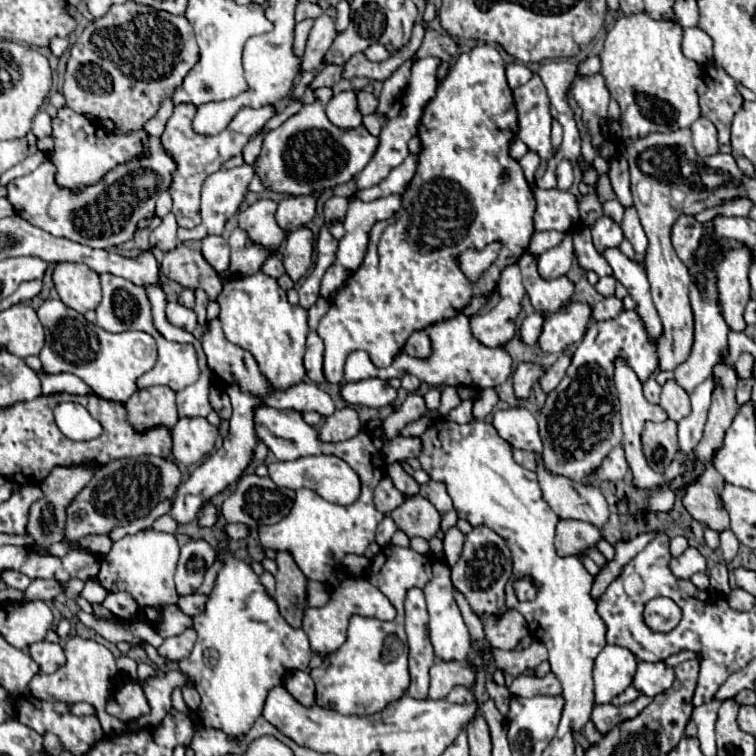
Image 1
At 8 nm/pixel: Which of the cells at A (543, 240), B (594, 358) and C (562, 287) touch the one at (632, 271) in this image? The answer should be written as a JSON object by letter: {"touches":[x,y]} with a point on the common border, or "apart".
{"A":"apart","B":{"touches":[644,328]},"C":"apart"}

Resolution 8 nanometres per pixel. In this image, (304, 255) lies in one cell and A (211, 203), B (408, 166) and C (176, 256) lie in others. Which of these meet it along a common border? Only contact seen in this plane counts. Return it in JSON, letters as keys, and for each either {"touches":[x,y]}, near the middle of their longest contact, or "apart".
{"A":"apart","B":"apart","C":"apart"}

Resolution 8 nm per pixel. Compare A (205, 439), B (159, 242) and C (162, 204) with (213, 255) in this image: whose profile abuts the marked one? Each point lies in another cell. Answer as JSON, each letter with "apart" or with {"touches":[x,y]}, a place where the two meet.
{"A":"apart","B":"apart","C":"apart"}

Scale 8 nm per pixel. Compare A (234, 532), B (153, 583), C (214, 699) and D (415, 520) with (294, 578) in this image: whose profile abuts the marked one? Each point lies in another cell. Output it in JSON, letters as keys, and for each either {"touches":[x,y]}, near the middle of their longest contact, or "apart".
{"A":"apart","B":"apart","C":{"touches":[283,615]},"D":"apart"}

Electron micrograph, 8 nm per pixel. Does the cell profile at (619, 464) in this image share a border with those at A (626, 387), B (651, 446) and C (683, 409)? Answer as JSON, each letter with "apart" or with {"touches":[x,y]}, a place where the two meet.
{"A":{"touches":[625,456]},"B":"apart","C":"apart"}

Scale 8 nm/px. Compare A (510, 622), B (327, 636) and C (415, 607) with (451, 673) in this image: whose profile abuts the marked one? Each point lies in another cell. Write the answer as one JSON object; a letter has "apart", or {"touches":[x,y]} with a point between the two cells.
{"A":"apart","B":"apart","C":{"touches":[429,678]}}

